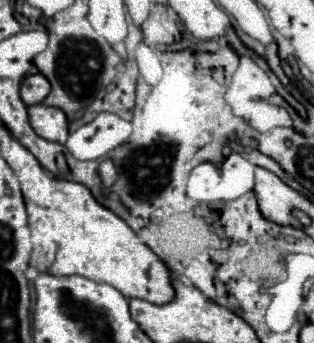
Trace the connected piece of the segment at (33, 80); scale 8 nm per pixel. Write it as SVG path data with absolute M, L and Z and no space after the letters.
M43 74L25 76L21 82L21 98L27 106L43 102L49 92L51 92L51 84Z

